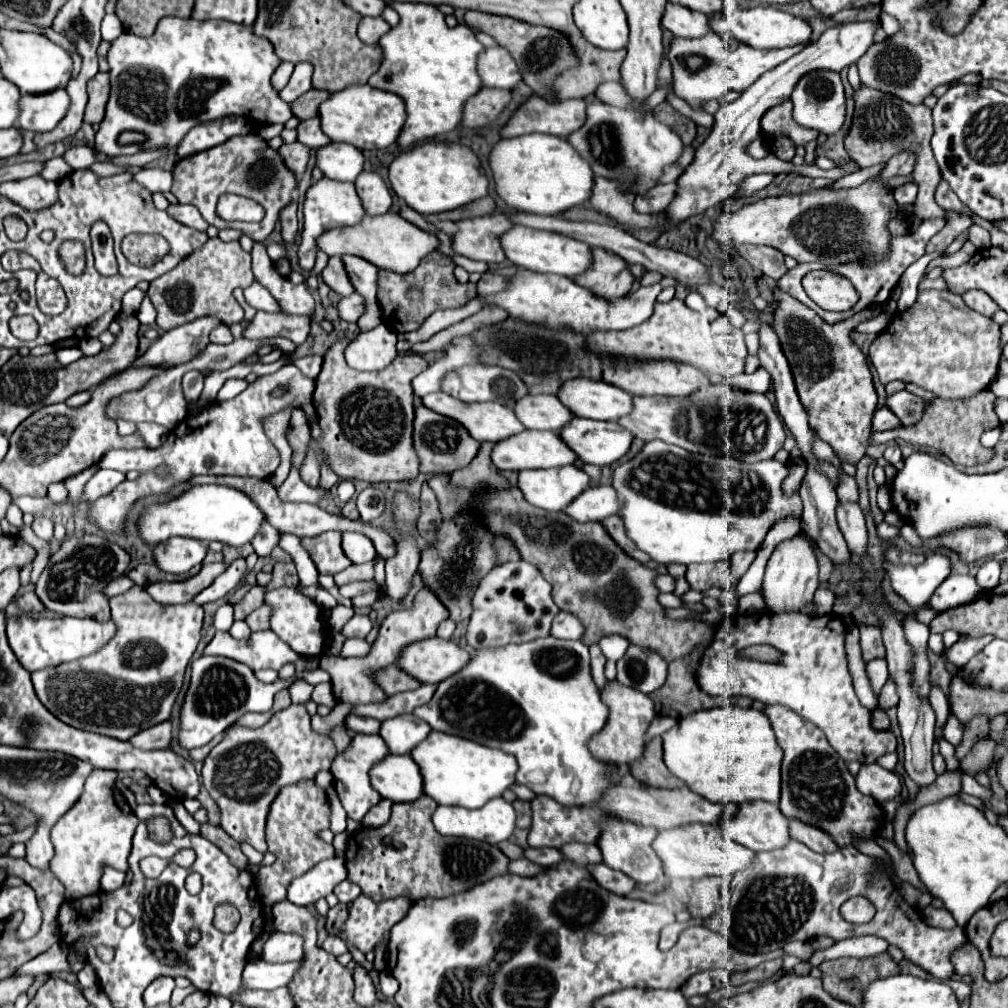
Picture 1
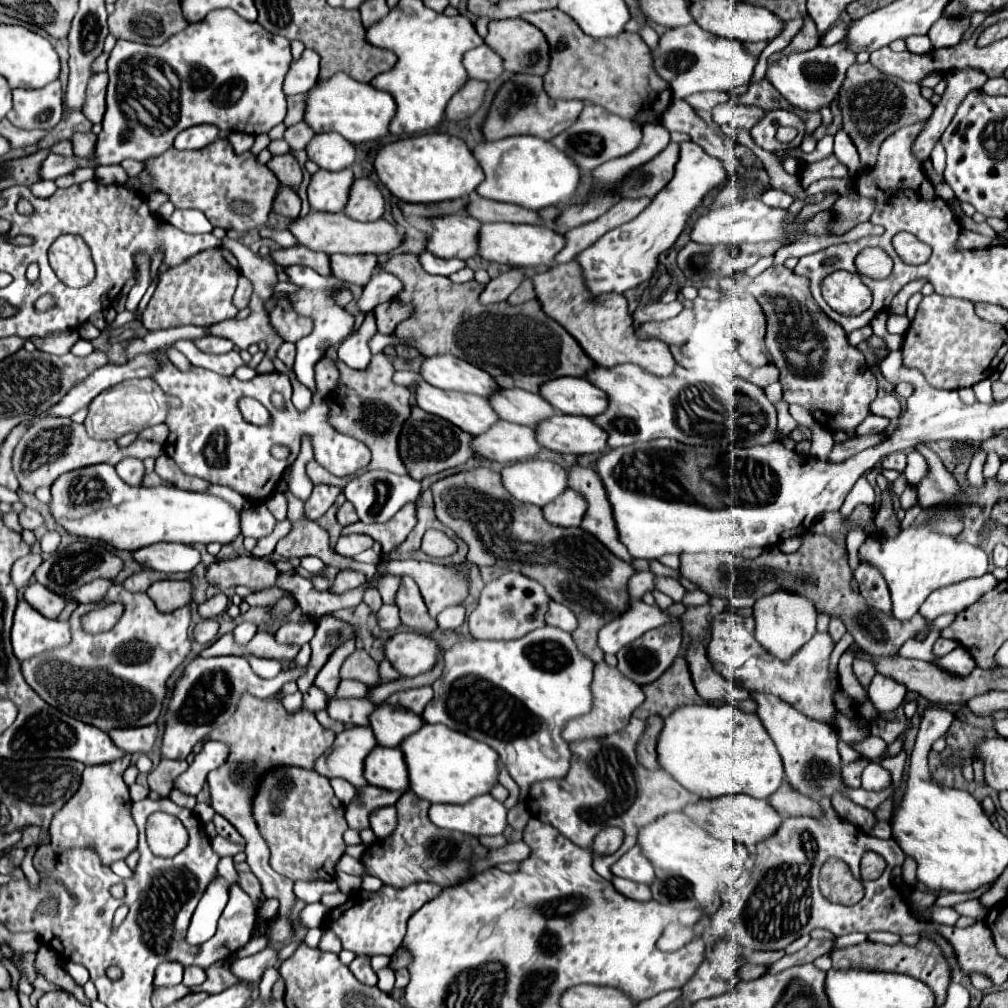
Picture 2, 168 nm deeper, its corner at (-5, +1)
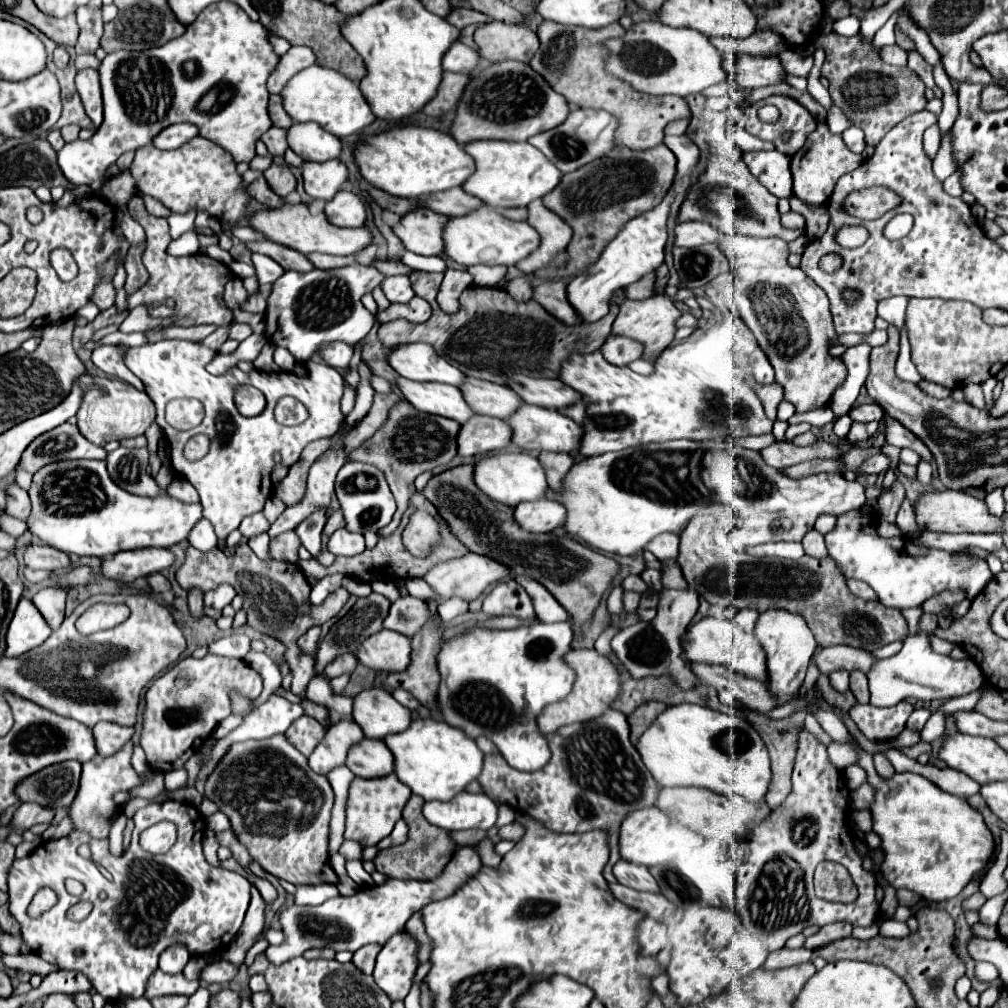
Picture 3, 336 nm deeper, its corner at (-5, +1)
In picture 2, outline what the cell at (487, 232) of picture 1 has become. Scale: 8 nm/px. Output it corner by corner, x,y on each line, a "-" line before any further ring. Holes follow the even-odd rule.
448,214
430,218
432,232
428,234
426,252
438,258
460,258
466,260
476,256
476,238
480,222
468,214

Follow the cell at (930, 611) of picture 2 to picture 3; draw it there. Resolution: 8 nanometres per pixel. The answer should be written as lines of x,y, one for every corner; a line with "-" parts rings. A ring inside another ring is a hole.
922,614
918,620
918,632
904,640
904,648
886,660
878,660
868,672
870,682
870,704
872,706
894,706
906,698
918,700
944,700
964,696
976,690
985,682
985,676
980,667
970,658
952,658
936,654
930,646
930,638
934,636
938,624
936,614

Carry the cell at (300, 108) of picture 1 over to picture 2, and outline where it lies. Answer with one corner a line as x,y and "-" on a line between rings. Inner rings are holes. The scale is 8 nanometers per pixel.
296,94
294,98
286,98
288,102
288,112
286,112
286,118
284,118
284,124
286,126
292,126
292,124
298,124
302,118
304,118
304,108
306,108
306,94

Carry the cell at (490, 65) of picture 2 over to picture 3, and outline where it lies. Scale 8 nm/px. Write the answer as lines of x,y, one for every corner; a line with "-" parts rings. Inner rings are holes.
456,42
446,52
446,58
442,60
444,70
460,72
460,74
472,74
478,68
478,62
480,62
480,52
474,50
474,48
464,46
462,42

